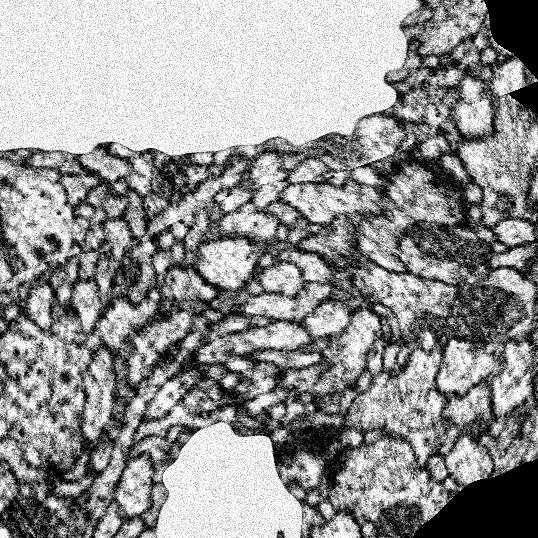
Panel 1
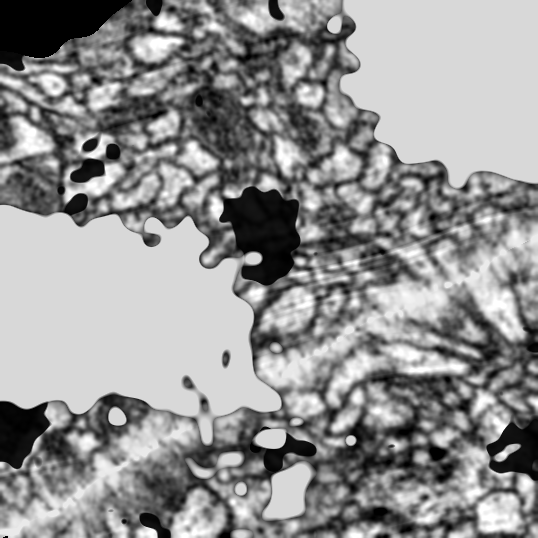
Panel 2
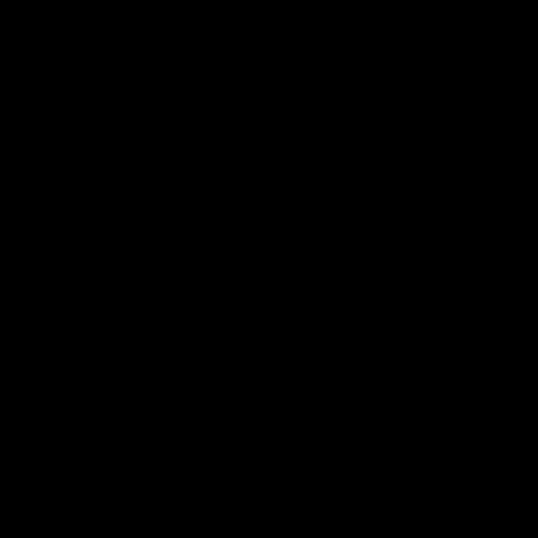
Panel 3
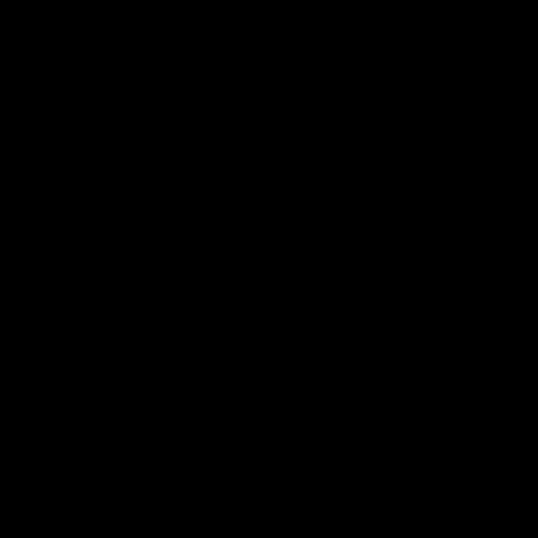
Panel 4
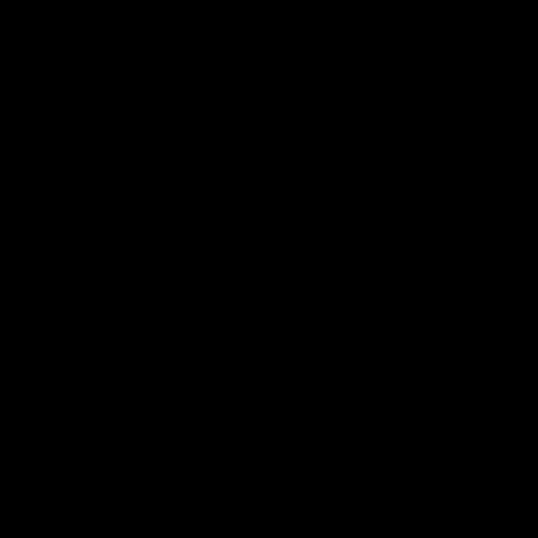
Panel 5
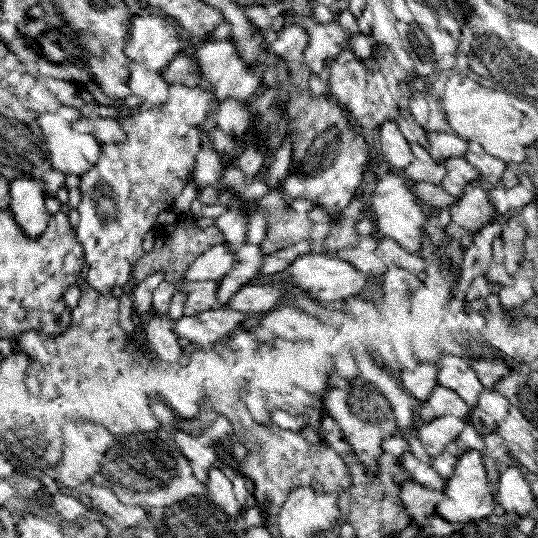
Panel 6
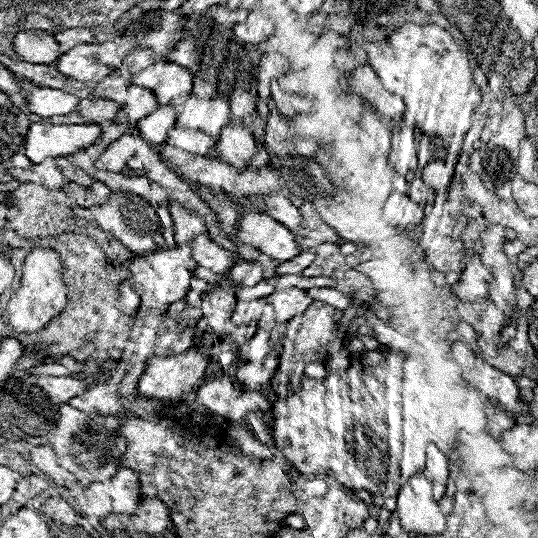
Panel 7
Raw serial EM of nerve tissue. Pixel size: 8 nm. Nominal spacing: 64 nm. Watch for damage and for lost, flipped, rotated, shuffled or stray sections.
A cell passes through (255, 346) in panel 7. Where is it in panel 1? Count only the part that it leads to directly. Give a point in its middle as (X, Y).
(331, 317)

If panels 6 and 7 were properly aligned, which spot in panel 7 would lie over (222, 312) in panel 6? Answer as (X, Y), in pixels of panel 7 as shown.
(233, 293)

